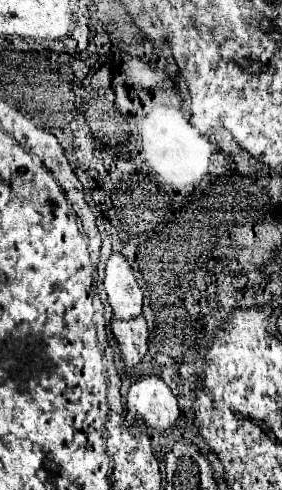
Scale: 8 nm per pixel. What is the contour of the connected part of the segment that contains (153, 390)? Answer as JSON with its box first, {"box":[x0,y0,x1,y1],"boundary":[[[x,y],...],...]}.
{"box":[128,376,180,432],"boundary":[[[144,376],[132,384],[128,392],[128,420],[144,422],[162,432],[168,430],[180,416],[178,400],[164,380]]]}

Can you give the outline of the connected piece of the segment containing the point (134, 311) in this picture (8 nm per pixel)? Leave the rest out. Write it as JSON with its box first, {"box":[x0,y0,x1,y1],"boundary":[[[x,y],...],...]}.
{"box":[104,252,143,320],"boundary":[[[114,252],[106,262],[104,286],[108,294],[108,304],[118,320],[132,320],[140,316],[143,307],[143,292],[136,284],[130,264],[118,252]]]}

